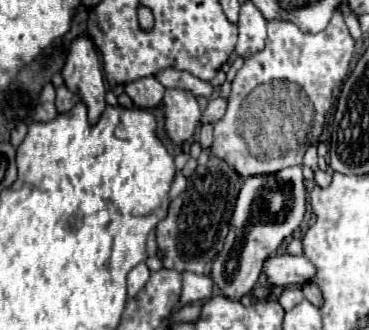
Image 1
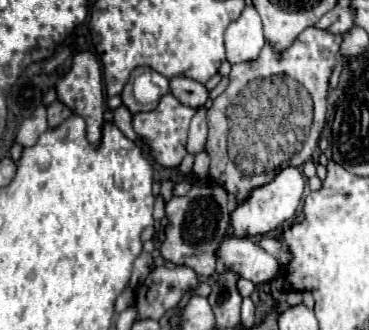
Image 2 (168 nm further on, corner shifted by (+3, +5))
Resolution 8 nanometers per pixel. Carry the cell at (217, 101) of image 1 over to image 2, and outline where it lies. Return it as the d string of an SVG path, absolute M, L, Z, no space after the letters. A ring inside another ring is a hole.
M198 109L196 115L190 121L190 133L188 133L188 143L186 149L192 155L198 155L204 149L206 143L206 135L208 135L208 127L206 127L206 109Z

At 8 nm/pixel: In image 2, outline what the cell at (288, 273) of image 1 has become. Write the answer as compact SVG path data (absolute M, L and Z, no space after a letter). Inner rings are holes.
M226 235L216 251L216 257L226 269L258 285L262 281L272 281L278 273L278 261L246 237Z

